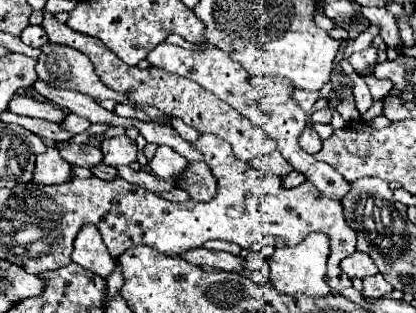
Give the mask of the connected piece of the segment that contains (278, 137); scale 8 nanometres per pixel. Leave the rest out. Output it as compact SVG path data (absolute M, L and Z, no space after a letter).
M159 43L149 55L147 61L151 67L165 69L169 73L177 73L181 77L189 77L191 81L199 83L203 89L215 93L219 99L229 103L233 109L237 109L243 117L247 117L253 125L263 127L263 131L277 141L277 149L281 155L293 165L295 171L303 173L307 181L311 181L323 195L331 199L343 199L343 195L349 193L349 183L327 163L317 161L313 155L305 153L297 139L301 131L307 125L307 113L297 107L293 99L293 83L285 77L275 77L275 75L263 75L263 77L253 77L249 75L237 61L233 61L225 51L217 47L207 47L203 51L193 51L193 49L183 49L171 43Z

